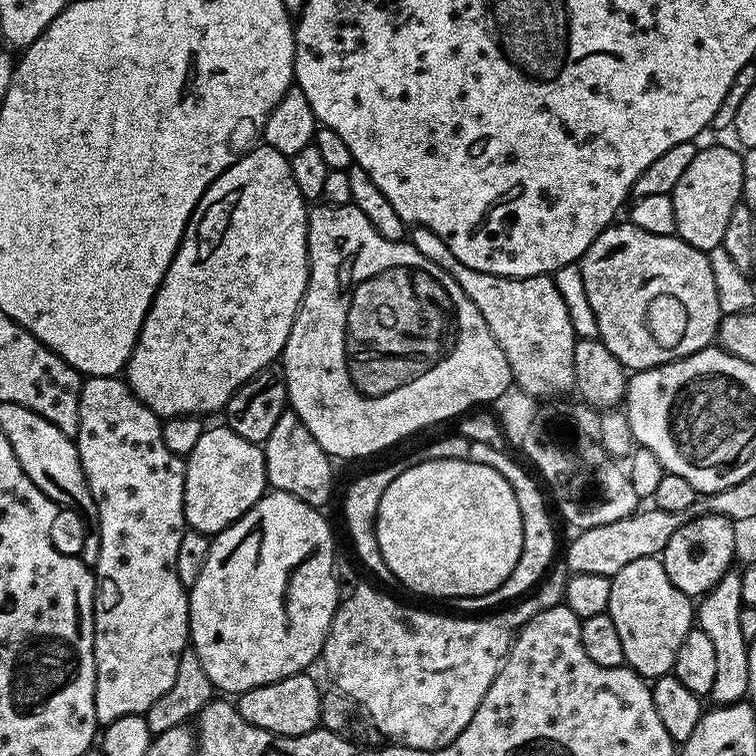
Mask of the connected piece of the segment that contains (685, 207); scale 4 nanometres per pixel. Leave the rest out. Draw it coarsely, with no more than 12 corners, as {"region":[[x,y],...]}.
{"region":[[701,147],[678,178],[676,235],[723,245],[741,203],[743,155]]}

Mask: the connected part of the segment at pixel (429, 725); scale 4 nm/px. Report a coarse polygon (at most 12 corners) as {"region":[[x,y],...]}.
{"region":[[553,563],[483,618],[360,582],[322,665],[376,731],[418,750],[466,730],[512,641],[561,604]]}

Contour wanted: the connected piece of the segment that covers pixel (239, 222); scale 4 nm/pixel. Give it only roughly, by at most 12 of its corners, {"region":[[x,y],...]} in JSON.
{"region":[[261,143],[208,187],[126,383],[227,409],[281,359],[309,205]]}

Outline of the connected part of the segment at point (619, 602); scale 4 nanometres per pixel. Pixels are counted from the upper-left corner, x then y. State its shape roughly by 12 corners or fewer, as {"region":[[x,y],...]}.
{"region":[[647,556],[612,577],[624,664],[655,682],[694,627],[693,597]]}

